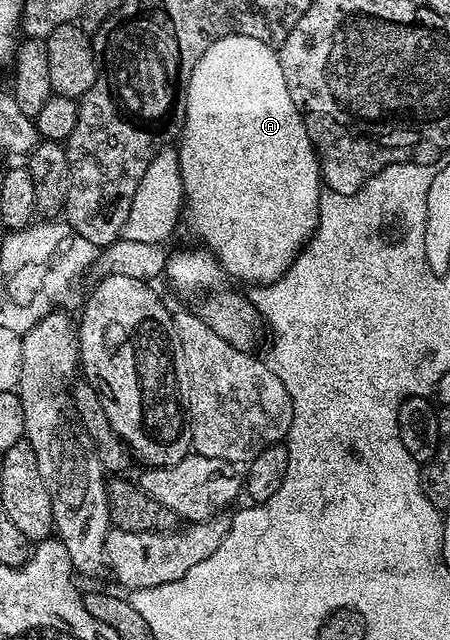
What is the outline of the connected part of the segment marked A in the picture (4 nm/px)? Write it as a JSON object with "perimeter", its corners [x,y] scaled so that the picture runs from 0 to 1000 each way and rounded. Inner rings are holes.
{"perimeter":[[[516,53],[480,61],[453,86],[444,86],[444,98],[420,109],[413,130],[413,191],[404,194],[400,219],[393,222],[396,266],[404,273],[404,300],[409,327],[422,331],[422,352],[440,363],[440,370],[460,383],[464,394],[496,422],[502,420],[520,433],[538,439],[558,439],[564,448],[602,445],[618,439],[644,420],[656,402],[671,394],[676,384],[698,369],[707,352],[707,319],[720,300],[716,266],[698,227],[680,203],[671,175],[658,167],[649,148],[640,142],[640,130],[631,123],[631,111],[622,105],[622,92],[611,72],[587,67],[578,61],[551,59],[549,55]]]}

